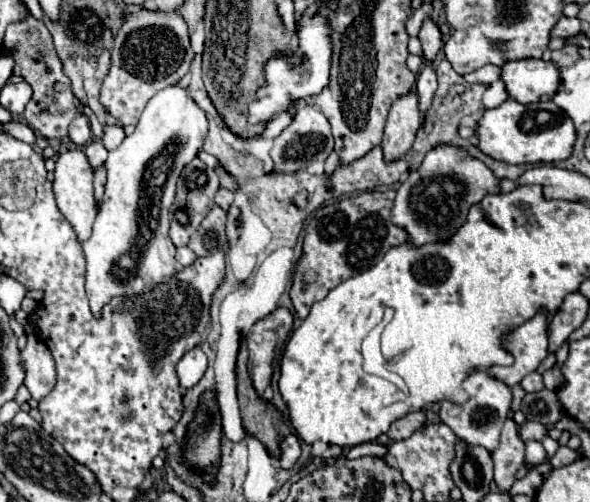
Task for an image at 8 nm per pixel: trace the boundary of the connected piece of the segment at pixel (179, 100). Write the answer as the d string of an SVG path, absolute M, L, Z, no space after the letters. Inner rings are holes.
M167 86L147 102L135 132L129 134L119 148L109 152L109 158L105 162L107 182L105 182L103 200L99 204L93 234L89 240L83 242L83 252L87 260L85 288L87 288L89 304L95 316L101 316L101 306L111 296L133 296L177 274L179 266L175 262L175 246L167 234L169 206L173 202L175 182L185 162L191 162L197 156L205 134L207 134L205 112L191 100L187 90L177 86Z

